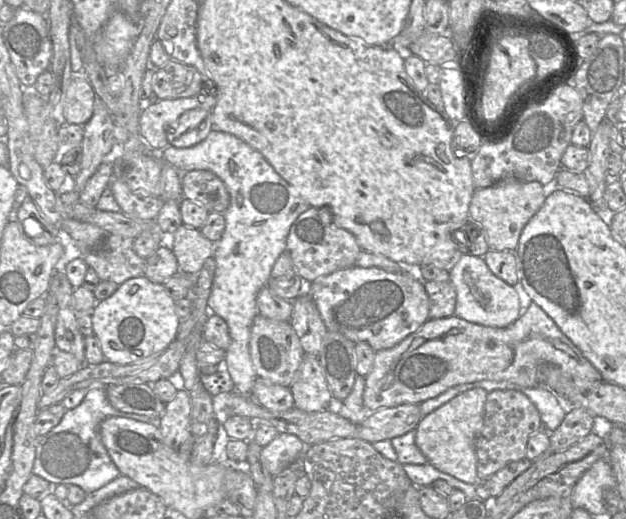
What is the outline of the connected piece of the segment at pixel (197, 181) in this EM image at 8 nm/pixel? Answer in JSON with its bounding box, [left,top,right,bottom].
[181,170,230,213]

